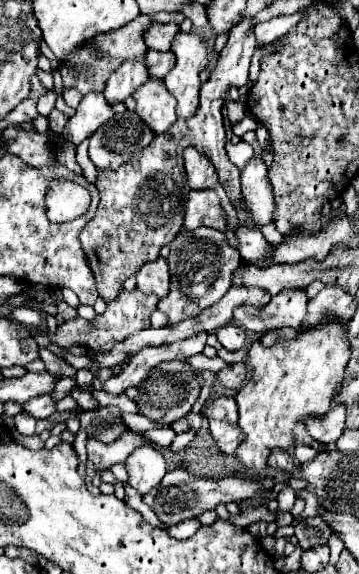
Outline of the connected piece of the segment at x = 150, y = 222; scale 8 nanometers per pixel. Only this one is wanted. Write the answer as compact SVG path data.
M244 20L240 26L230 30L230 38L218 56L218 64L210 74L210 80L202 84L198 112L190 120L178 120L168 132L156 136L150 146L134 154L118 170L98 170L96 188L100 192L100 206L96 210L96 220L90 220L80 232L80 244L88 266L96 280L96 290L104 302L110 302L122 290L122 282L138 272L144 262L156 260L162 246L168 246L172 238L180 232L184 224L187 186L183 164L184 148L194 146L199 152L212 158L220 182L234 204L242 202L238 174L226 150L226 130L222 106L226 102L226 92L230 86L242 88L248 82L250 58L254 54L254 34L250 22Z

